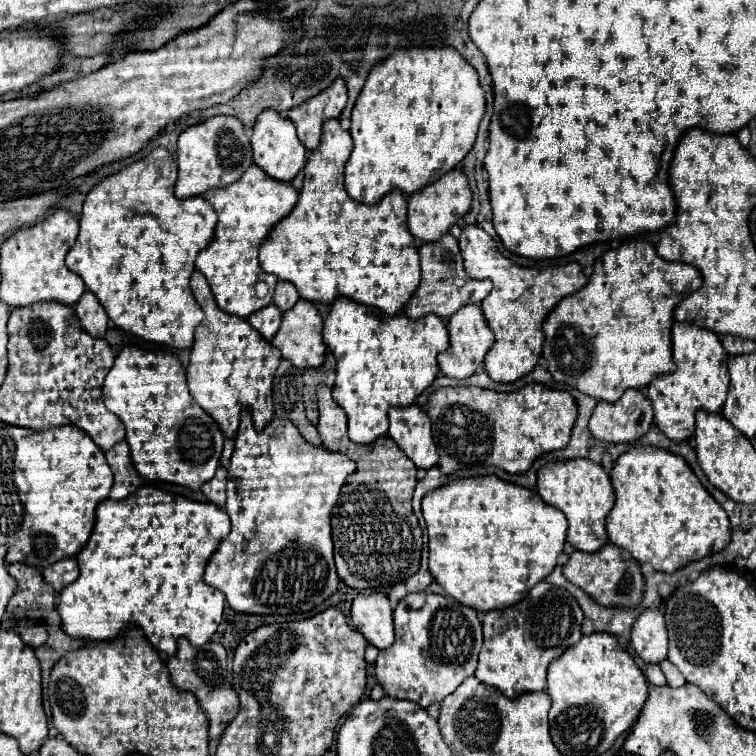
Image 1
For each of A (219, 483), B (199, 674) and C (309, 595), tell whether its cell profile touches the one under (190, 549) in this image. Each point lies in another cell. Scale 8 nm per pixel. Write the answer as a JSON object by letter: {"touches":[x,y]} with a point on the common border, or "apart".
{"A":{"touches":[215,504]},"B":{"touches":[189,644]},"C":{"touches":[211,555]}}

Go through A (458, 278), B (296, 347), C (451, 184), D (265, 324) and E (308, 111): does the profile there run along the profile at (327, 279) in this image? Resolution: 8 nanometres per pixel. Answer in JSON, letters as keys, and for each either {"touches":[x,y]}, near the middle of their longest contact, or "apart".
{"A":{"touches":[419,279]},"B":{"touches":[306,299]},"C":{"touches":[406,222]},"D":"apart","E":{"touches":[320,132]}}

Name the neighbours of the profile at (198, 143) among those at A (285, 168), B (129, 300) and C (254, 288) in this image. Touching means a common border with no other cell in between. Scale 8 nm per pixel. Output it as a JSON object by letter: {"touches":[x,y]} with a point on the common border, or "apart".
{"A":{"touches":[251,147]},"B":{"touches":[175,181]},"C":{"touches":[229,183]}}

